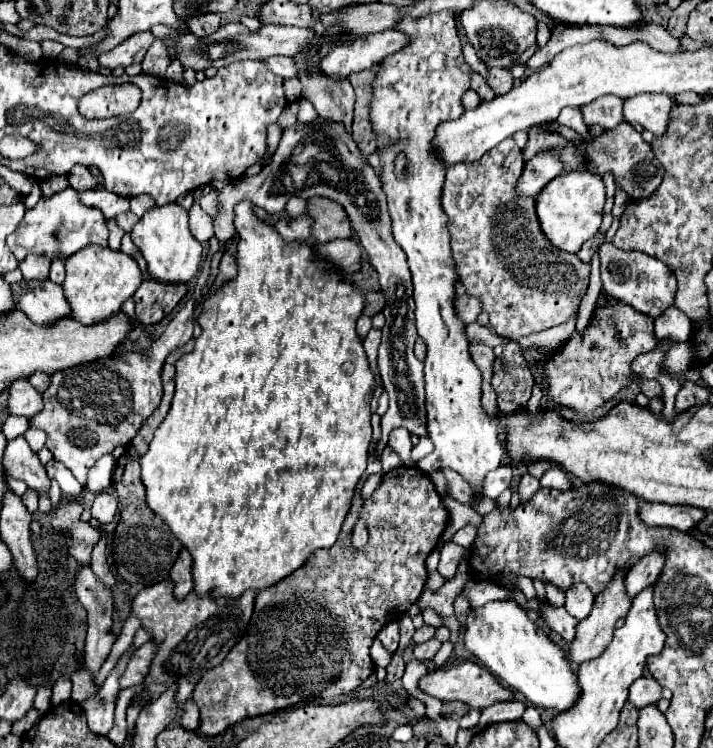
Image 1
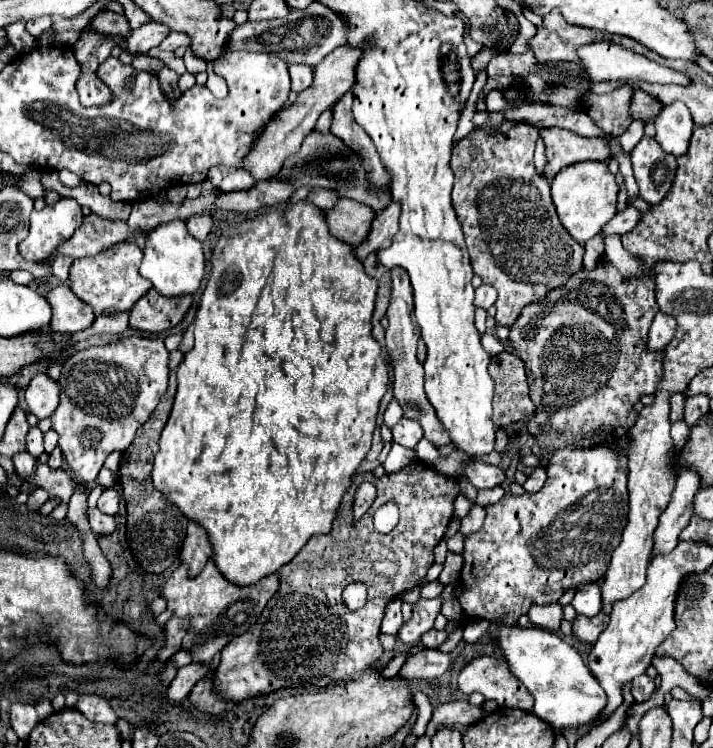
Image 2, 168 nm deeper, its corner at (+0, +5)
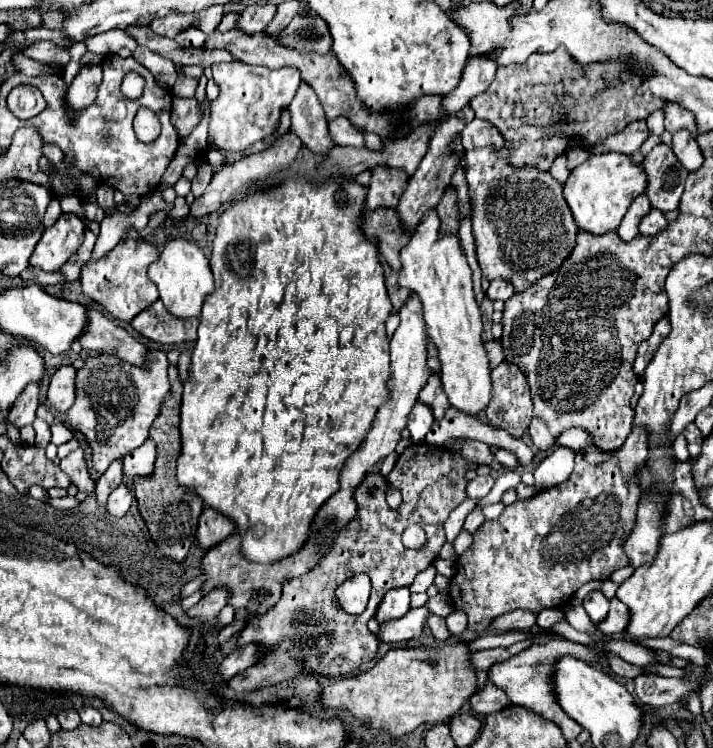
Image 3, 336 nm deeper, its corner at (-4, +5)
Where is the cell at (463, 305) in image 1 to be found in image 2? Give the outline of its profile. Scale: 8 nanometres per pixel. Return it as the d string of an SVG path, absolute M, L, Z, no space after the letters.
M481 285L479 289L475 289L475 307L481 307L481 309L489 309L497 299L497 291L491 289L491 285Z

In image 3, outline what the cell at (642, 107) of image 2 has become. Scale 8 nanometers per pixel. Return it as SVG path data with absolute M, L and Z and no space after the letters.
M667 103L665 107L665 129L669 133L675 133L677 129L687 129L695 139L697 139L697 123L693 121L693 113L689 113L687 109L681 109L679 105Z

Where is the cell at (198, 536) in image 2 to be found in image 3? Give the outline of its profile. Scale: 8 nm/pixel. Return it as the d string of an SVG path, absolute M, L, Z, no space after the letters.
M203 507L203 513L199 517L199 529L197 529L197 541L201 547L215 547L217 543L225 541L229 535L233 535L237 525L229 521L223 513L217 513L215 509Z

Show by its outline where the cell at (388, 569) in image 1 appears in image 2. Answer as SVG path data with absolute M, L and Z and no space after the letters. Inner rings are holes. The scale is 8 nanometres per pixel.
M415 461L409 467L397 473L383 475L379 479L373 473L357 473L333 521L331 539L337 547L329 547L329 535L319 535L317 539L311 537L309 543L297 553L297 557L277 571L279 589L265 605L253 629L229 641L221 651L221 661L215 673L211 675L211 683L213 689L217 689L217 695L225 697L227 703L231 701L241 703L245 699L269 695L279 689L323 689L325 685L357 679L383 653L383 647L379 643L379 625L385 607L389 605L389 601L393 601L393 597L399 597L405 591L419 585L427 569L433 565L433 547L443 539L447 525L453 519L453 501L457 495L459 495L459 485L455 477L441 475L435 469L425 467L423 461ZM363 481L369 481L377 487L377 497L369 507L369 511L365 513L365 517L353 525L353 515L351 515L353 495ZM389 501L397 503L399 507L399 523L391 533L383 535L373 527L373 513L375 509L379 509ZM355 581L367 587L367 603L361 609L351 611L343 603L341 593L349 583Z

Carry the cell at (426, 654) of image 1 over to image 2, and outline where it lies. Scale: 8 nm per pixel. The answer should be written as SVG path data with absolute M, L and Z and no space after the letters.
M427 631L423 637L421 637L421 643L427 647L427 649L437 649L439 645L443 645L447 639L447 633L445 631Z

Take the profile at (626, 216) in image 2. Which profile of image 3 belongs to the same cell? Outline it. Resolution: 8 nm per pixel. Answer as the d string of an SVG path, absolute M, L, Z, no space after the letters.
M653 209L653 211L649 213L649 217L645 217L645 219L641 221L639 233L641 233L641 235L657 235L659 231L667 229L667 225L669 225L669 223L667 223L665 215L663 215L661 211Z

